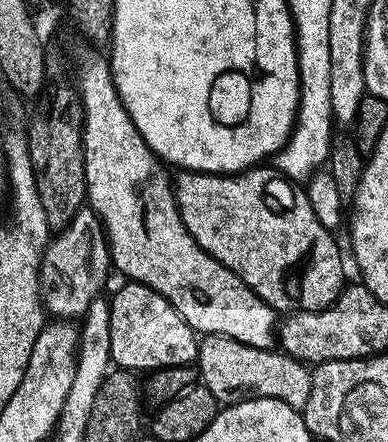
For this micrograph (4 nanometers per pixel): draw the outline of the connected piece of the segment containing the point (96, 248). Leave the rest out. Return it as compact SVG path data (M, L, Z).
M83 210L77 212L74 221L66 225L51 239L42 253L42 266L40 269L40 291L45 311L54 315L54 318L85 317L88 306L99 295L98 290L106 280L106 275L112 272L112 261L108 241L104 229L93 211Z

